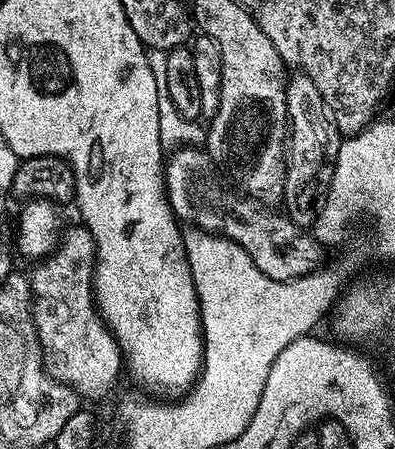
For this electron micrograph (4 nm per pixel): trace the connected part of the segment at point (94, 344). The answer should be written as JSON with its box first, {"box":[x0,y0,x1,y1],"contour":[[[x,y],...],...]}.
{"box":[30,225,122,400],"contour":[[[83,225],[59,236],[51,253],[39,260],[30,274],[32,320],[40,335],[44,358],[56,363],[54,378],[74,389],[81,400],[104,399],[122,379],[120,346],[96,310],[92,276],[96,266],[94,237]]]}

